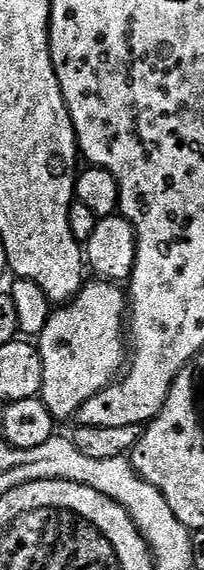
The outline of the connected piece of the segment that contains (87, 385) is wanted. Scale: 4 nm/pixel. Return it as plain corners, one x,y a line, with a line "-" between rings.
101,278
91,281
83,283
71,303
51,311
48,326
36,340
44,366
40,399
58,422
73,421
90,398
115,383
128,360
127,293
117,283

